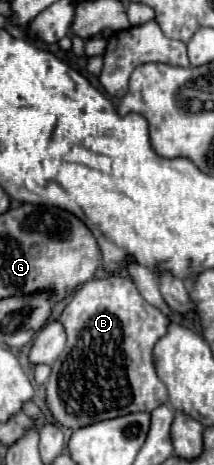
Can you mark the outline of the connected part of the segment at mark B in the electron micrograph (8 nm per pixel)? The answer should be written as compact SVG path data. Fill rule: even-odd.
M110 275L106 279L92 279L84 283L62 311L60 323L68 333L68 343L56 359L54 371L50 373L46 385L46 401L56 423L68 429L78 429L134 411L150 413L156 407L168 403L168 391L152 365L152 347L166 333L170 319L162 311L156 311L156 307L150 303L144 303L144 297L140 291L136 291L132 279Z

